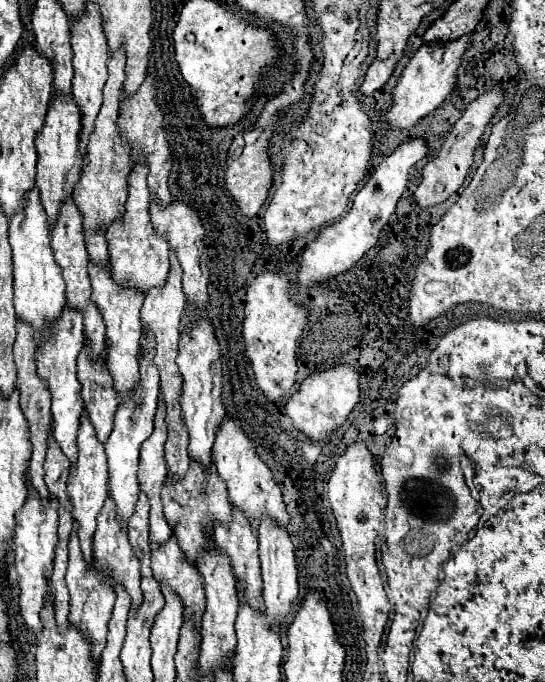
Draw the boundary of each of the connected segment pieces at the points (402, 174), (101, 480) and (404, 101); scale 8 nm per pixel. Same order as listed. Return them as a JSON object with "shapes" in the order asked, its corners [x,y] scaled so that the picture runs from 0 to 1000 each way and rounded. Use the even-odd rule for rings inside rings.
{"shapes":[[[[761,199],[725,217],[721,226],[714,226],[681,255],[673,270],[651,284],[648,305],[615,328],[593,334],[585,346],[563,361],[552,381],[549,411],[552,425],[563,425],[567,419],[578,419],[607,405],[622,405],[633,396],[640,396],[677,364],[684,364],[695,355],[699,337],[710,331],[714,317],[725,311],[725,302],[739,282],[747,279],[750,264],[750,246],[765,240],[783,226],[783,211],[776,199]]],[[[152,601],[149,604],[149,622],[145,622],[145,633],[141,633],[141,674],[138,680],[130,680],[127,686],[127,724],[130,724],[130,736],[134,736],[134,760],[145,768],[145,786],[149,786],[149,806],[156,809],[156,818],[163,821],[167,809],[171,809],[171,780],[178,771],[178,754],[193,739],[196,730],[196,704],[200,704],[200,692],[196,692],[196,672],[193,672],[193,657],[189,651],[178,645],[174,628],[163,616],[163,607]]],[[[864,50],[846,53],[828,62],[791,62],[776,65],[761,82],[750,88],[747,100],[739,103],[728,129],[721,132],[721,152],[710,164],[710,182],[717,188],[754,188],[765,182],[776,170],[791,167],[802,155],[813,152],[813,147],[828,138],[828,132],[839,123],[839,103],[846,97],[846,85],[864,67]]]]}

